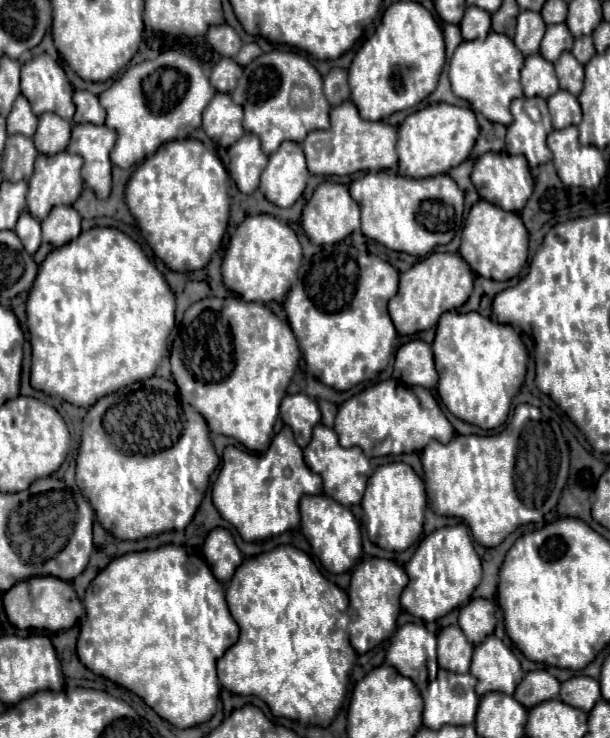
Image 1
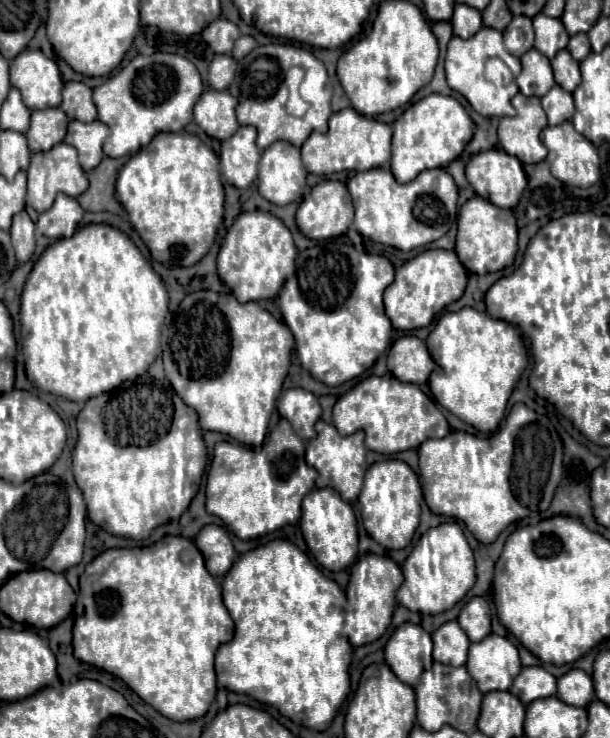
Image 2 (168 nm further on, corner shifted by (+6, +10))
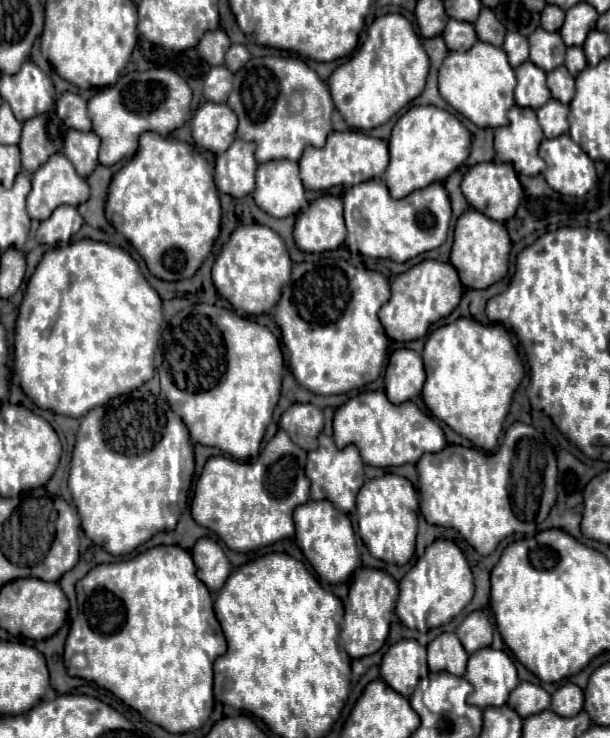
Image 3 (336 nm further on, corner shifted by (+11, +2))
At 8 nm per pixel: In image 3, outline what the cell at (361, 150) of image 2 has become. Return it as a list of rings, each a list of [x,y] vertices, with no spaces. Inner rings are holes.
[[[347,130],[347,132],[333,132],[327,138],[327,144],[323,148],[307,146],[301,160],[301,180],[305,188],[309,190],[327,190],[331,186],[355,186],[367,180],[381,178],[385,168],[389,164],[389,150],[387,144],[379,138],[371,138],[367,134]]]

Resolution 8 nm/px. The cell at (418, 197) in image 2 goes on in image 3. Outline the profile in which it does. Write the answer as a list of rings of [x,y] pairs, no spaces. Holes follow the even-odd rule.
[[[369,180],[369,182],[361,182],[361,184],[357,184],[357,186],[351,186],[349,190],[344,192],[342,201],[344,205],[344,221],[347,230],[349,230],[344,245],[349,250],[351,258],[358,257],[360,254],[363,263],[363,256],[364,258],[389,258],[389,260],[395,260],[395,262],[407,262],[407,260],[411,260],[411,258],[415,258],[415,256],[419,256],[419,254],[423,254],[423,252],[429,252],[429,250],[433,250],[433,248],[439,248],[439,246],[445,242],[445,238],[447,238],[447,230],[449,230],[449,222],[451,222],[451,204],[449,204],[449,196],[447,196],[443,184],[439,184],[439,182],[433,182],[433,184],[429,184],[427,188],[415,190],[413,194],[409,194],[409,196],[401,198],[401,200],[395,200],[395,198],[389,196],[389,190],[387,190],[387,186],[385,186],[381,180]]]

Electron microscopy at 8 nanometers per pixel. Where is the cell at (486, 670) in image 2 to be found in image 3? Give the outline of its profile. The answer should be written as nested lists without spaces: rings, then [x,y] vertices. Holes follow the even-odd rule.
[[[477,650],[469,656],[467,682],[473,686],[469,694],[469,704],[485,710],[489,706],[503,706],[509,692],[517,686],[517,670],[513,660],[503,650]]]

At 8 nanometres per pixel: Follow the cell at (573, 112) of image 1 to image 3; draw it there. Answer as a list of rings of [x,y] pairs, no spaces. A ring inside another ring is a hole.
[[[549,100],[543,108],[537,110],[539,124],[545,132],[545,138],[557,138],[569,132],[569,108],[557,100]]]

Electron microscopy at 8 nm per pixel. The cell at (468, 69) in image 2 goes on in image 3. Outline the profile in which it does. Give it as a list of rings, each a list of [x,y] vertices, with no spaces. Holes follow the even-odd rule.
[[[475,42],[471,50],[467,52],[449,52],[441,70],[439,70],[439,92],[441,96],[465,118],[469,118],[473,124],[485,128],[499,128],[507,126],[507,112],[511,106],[515,106],[513,100],[515,90],[515,74],[513,68],[507,62],[507,56],[501,48],[487,44],[487,42]]]

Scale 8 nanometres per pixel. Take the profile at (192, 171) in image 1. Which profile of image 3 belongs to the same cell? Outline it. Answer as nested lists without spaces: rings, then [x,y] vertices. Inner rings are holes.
[[[145,132],[141,136],[137,154],[111,180],[105,216],[115,230],[135,246],[153,276],[177,282],[191,278],[209,256],[213,242],[219,236],[221,204],[213,172],[209,170],[207,160],[191,144],[175,138],[163,138],[157,132]]]

